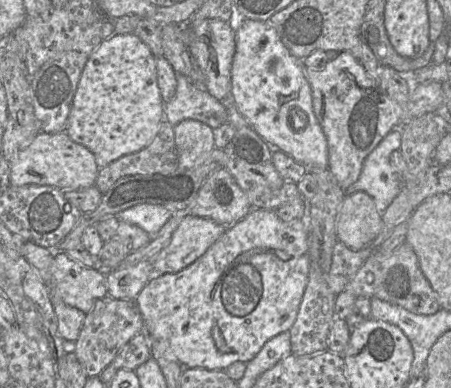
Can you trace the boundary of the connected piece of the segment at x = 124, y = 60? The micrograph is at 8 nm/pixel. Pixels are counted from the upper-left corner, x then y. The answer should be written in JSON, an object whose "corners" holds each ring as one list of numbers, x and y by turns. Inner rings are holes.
{"corners":[[135,34,103,39,88,56,71,104,66,132,95,155,99,168,147,147,164,119,155,56]]}

